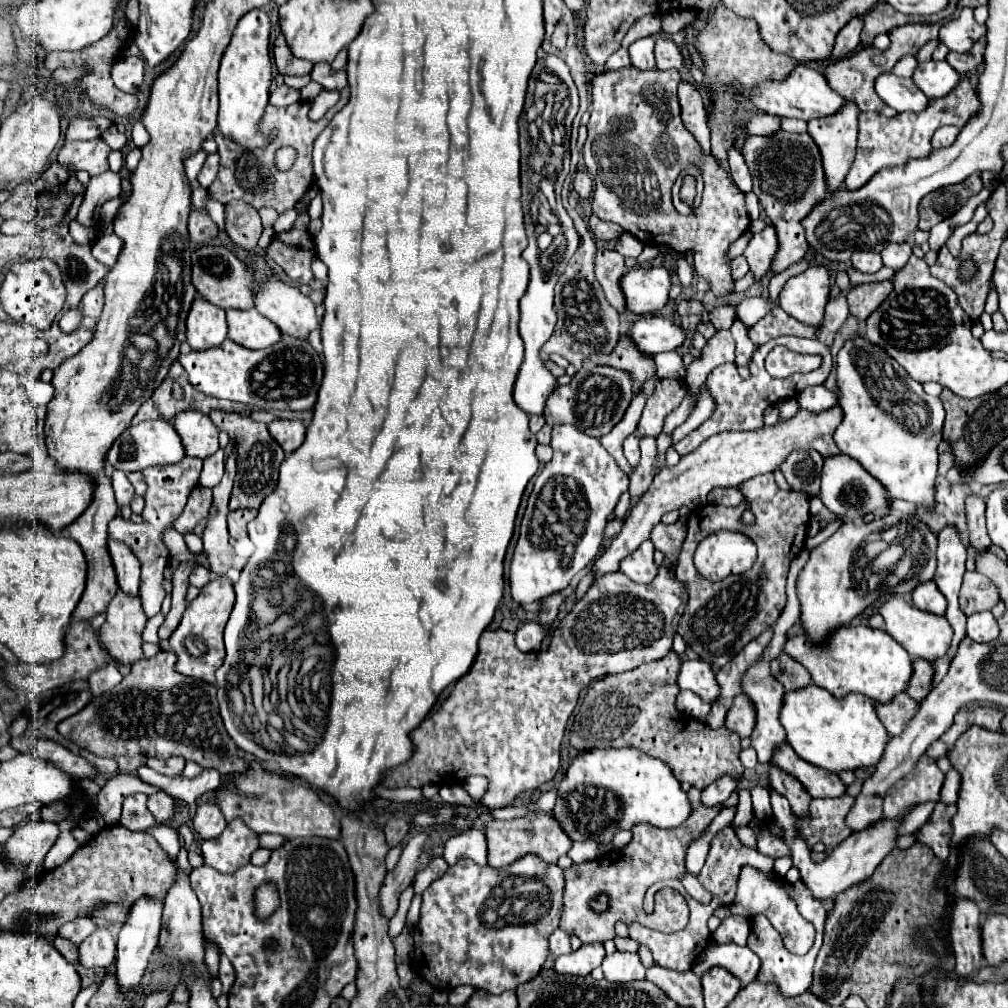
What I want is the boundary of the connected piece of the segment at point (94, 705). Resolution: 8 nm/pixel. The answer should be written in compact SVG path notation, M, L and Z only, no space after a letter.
M160 651L152 659L140 659L130 667L130 671L114 689L104 691L102 695L94 695L92 701L82 711L64 719L58 725L58 733L98 757L110 757L118 761L118 769L124 773L134 773L150 757L168 759L174 755L192 759L200 767L214 767L220 771L220 775L242 773L246 769L246 763L240 749L234 747L232 739L226 735L226 729L222 725L216 701L216 687L206 681L180 675L174 669L174 663L176 655L172 651L170 653Z

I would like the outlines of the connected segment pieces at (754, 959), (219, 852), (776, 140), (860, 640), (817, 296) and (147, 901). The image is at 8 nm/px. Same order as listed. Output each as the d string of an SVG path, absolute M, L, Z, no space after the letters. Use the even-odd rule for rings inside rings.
M716 945L716 947L708 947L698 961L692 965L696 975L702 975L702 971L706 971L712 965L720 965L726 967L734 977L740 979L742 985L748 985L756 979L758 969L760 969L760 959L758 955L742 945Z
M240 819L228 823L224 833L202 843L204 865L220 873L234 873L250 863L250 855L258 849L258 835Z
M782 129L766 137L758 137L758 135L746 137L742 145L742 155L746 159L746 165L754 181L752 191L758 195L760 205L764 207L766 215L770 217L778 233L780 245L772 263L772 273L780 273L806 255L808 241L804 237L800 221L812 211L812 207L822 197L830 193L822 167L822 155L818 145L808 133L788 133ZM772 157L774 157L774 167L772 167Z
M868 625L838 627L830 633L830 639L822 643L810 643L806 633L794 635L786 639L784 653L806 665L812 681L822 689L828 689L836 697L854 691L874 701L890 701L898 691L906 689L912 675L908 651L882 629L872 629Z
M812 265L804 273L786 281L786 291L780 293L780 307L794 319L820 327L830 295L830 271L824 265Z
M142 897L130 907L128 917L122 923L120 933L118 933L116 977L118 977L120 989L134 989L142 981L148 959L158 945L158 935L162 929L162 909L164 909L164 903L160 899L152 899L152 897Z

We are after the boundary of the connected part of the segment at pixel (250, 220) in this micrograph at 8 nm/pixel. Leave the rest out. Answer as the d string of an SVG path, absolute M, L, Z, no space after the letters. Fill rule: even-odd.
M230 201L224 207L224 215L226 215L226 233L230 235L230 239L238 247L254 251L262 235L262 223L258 211L242 201Z

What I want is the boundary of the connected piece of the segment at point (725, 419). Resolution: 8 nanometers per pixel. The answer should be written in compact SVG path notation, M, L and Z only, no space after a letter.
M724 363L718 365L706 379L706 387L710 397L716 403L716 409L712 413L710 419L706 419L698 429L694 429L692 433L688 433L678 445L676 451L680 455L686 455L694 449L700 447L700 443L704 443L704 439L716 435L716 433L724 433L724 431L750 431L750 429L758 429L764 425L764 411L766 407L774 405L780 398L774 395L774 391L770 391L770 383L750 383L744 380L738 373L736 363Z

